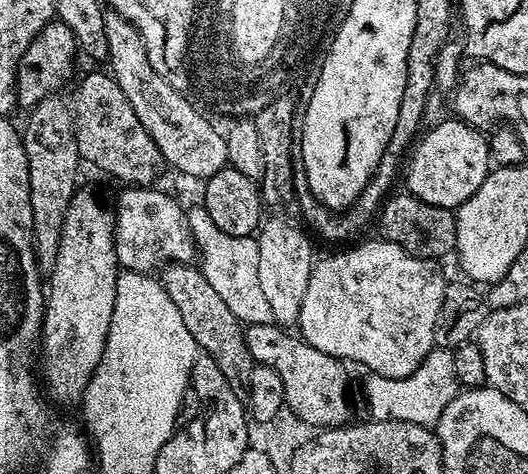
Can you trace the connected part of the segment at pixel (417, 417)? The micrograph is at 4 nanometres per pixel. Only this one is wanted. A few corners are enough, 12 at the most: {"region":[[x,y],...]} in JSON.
{"region":[[453,352],[404,377],[368,376],[377,421],[434,427],[460,392]]}

